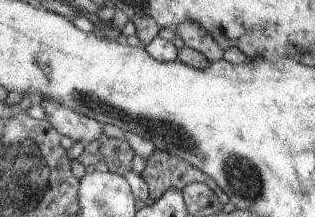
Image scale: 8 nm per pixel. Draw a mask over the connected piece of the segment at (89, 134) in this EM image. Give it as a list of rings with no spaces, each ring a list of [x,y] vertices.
[[[42,99],[40,105],[45,111],[45,119],[52,122],[53,127],[58,129],[61,135],[73,138],[75,143],[84,146],[106,135],[100,121],[85,117],[79,111],[73,111],[73,109],[61,105],[58,101]]]

